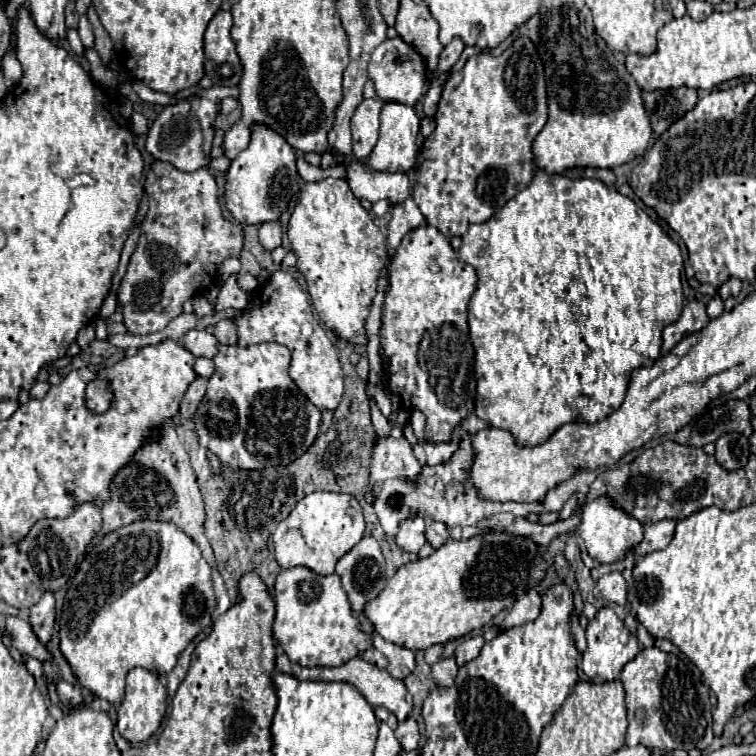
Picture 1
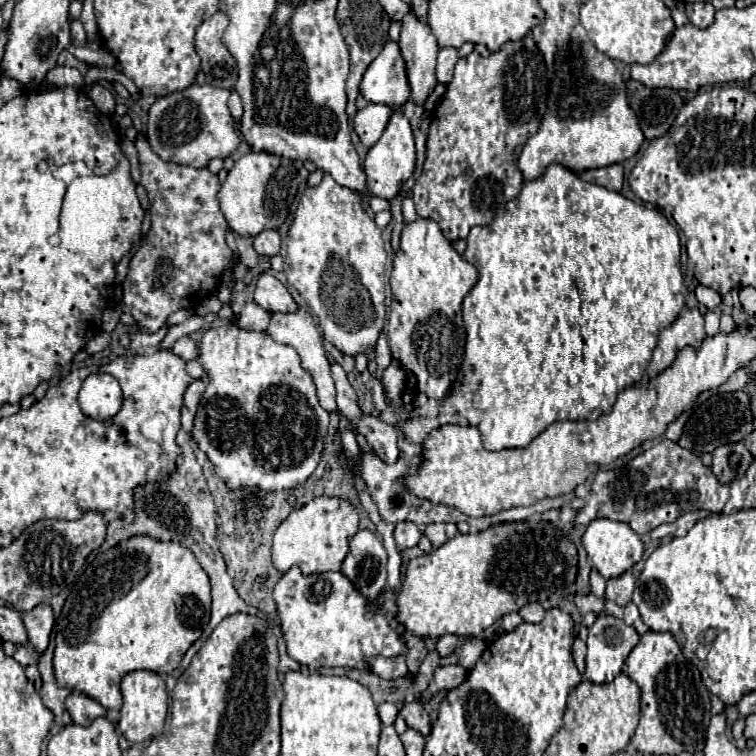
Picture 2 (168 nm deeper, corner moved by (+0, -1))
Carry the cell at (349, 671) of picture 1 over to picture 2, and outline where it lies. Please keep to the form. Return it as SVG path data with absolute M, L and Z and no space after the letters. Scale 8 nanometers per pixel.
M419 701L405 705L399 715L407 721L407 725L409 725L411 729L419 731L421 735L429 735L429 731L431 731L431 719L429 719L427 711L423 709L423 705L421 705Z

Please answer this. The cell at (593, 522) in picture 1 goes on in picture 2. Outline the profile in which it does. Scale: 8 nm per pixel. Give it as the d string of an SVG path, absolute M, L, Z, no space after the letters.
M595 519L587 525L587 531L583 535L583 545L589 553L591 565L605 577L605 579L615 579L623 575L627 569L631 569L641 557L643 557L643 541L639 535L627 525L627 523L617 523L611 519Z

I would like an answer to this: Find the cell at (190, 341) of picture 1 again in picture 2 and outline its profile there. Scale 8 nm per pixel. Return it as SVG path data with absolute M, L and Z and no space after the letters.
M181 337L177 339L177 343L173 345L171 349L175 355L179 355L183 361L191 361L191 359L197 359L197 343L191 339L191 337Z

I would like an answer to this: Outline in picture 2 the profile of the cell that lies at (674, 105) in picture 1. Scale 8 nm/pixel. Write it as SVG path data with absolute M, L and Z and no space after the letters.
M633 79L627 81L627 99L647 139L657 139L665 135L683 105L683 99L677 91L649 89Z

